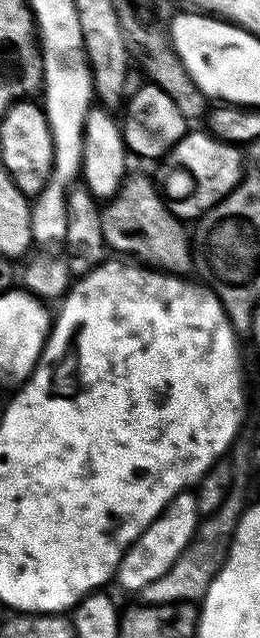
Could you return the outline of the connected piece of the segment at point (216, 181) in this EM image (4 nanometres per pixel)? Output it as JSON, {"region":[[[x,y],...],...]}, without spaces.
{"region":[[[189,130],[163,160],[165,163],[162,195],[168,204],[168,210],[181,221],[199,220],[215,203],[227,197],[242,179],[239,151],[241,148],[231,142],[221,142],[201,131]]]}

